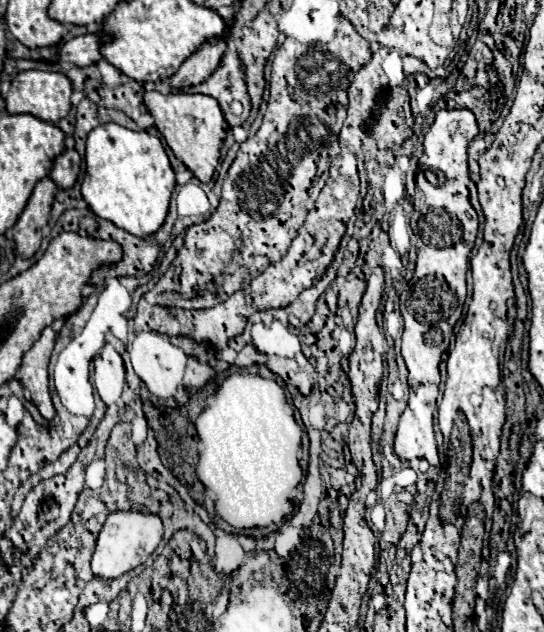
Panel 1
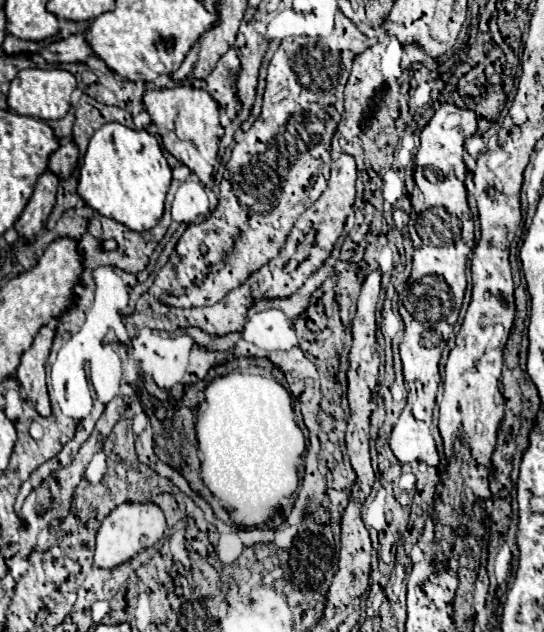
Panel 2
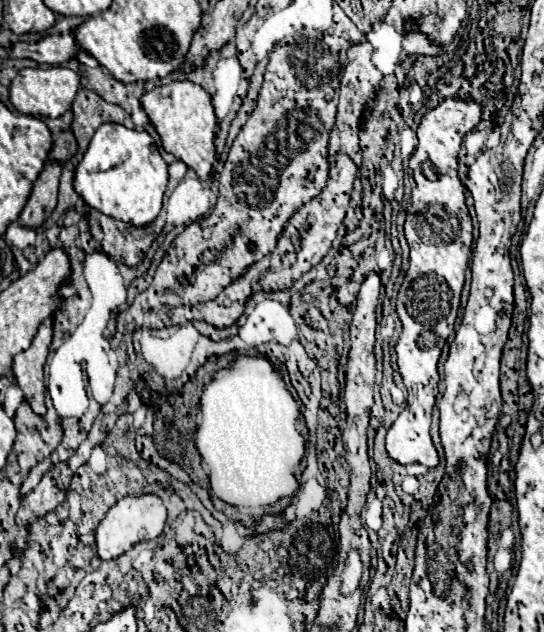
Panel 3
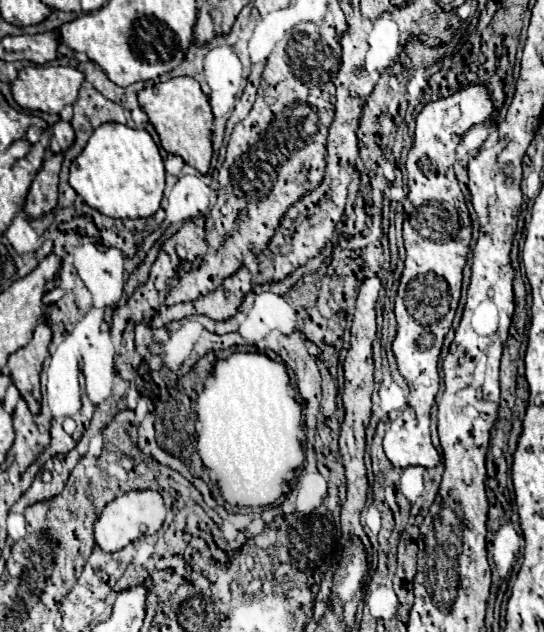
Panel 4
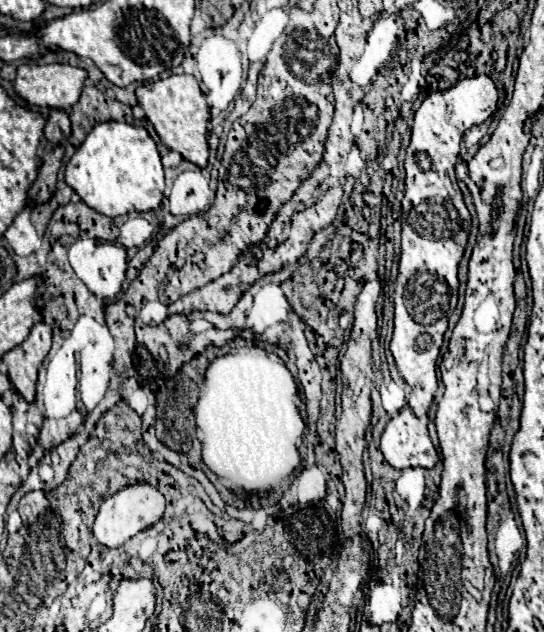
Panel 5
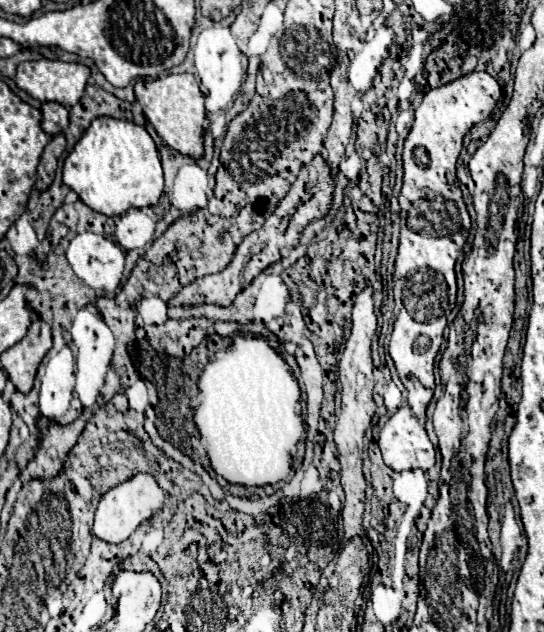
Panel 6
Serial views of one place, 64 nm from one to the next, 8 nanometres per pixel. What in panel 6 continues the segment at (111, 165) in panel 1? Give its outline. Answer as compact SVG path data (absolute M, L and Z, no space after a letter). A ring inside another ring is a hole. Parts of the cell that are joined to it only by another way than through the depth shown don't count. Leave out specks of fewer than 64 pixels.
M112 116L92 120L88 132L68 152L62 178L86 206L106 216L122 214L128 208L154 206L164 192L162 164L150 134L130 120L116 120Z

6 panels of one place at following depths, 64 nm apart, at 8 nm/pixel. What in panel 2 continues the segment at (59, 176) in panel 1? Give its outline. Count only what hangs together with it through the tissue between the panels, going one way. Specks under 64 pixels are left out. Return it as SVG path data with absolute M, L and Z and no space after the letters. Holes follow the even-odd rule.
M70 140L70 142L62 144L56 152L52 152L52 156L50 156L50 170L56 172L60 178L66 178L66 176L70 176L72 168L76 166L76 162L78 162L78 148Z

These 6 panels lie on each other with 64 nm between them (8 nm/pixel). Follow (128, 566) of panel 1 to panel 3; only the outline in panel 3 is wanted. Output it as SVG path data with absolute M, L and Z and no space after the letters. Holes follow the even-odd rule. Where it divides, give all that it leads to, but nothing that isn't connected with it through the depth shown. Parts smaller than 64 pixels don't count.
M144 494L144 496L124 496L118 500L102 518L102 522L96 528L96 544L98 544L98 556L102 560L118 558L126 550L130 550L136 542L152 540L156 538L166 526L166 508L162 500L156 494Z

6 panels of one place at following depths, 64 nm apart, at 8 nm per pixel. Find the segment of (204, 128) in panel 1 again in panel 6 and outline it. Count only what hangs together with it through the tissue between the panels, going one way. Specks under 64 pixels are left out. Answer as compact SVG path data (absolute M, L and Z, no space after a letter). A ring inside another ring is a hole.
M168 74L156 80L138 80L134 84L136 100L140 102L146 120L154 126L158 136L180 154L202 158L202 134L206 122L204 94L198 88L194 74Z

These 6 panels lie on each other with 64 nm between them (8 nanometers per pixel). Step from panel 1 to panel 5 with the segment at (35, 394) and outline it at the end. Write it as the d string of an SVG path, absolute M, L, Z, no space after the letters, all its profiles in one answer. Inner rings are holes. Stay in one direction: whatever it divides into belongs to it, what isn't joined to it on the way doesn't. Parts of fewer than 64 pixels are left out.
M44 322L32 326L30 336L16 348L4 354L2 362L8 366L8 376L14 388L28 400L34 400L36 376L42 360L50 352L52 344L52 328Z

